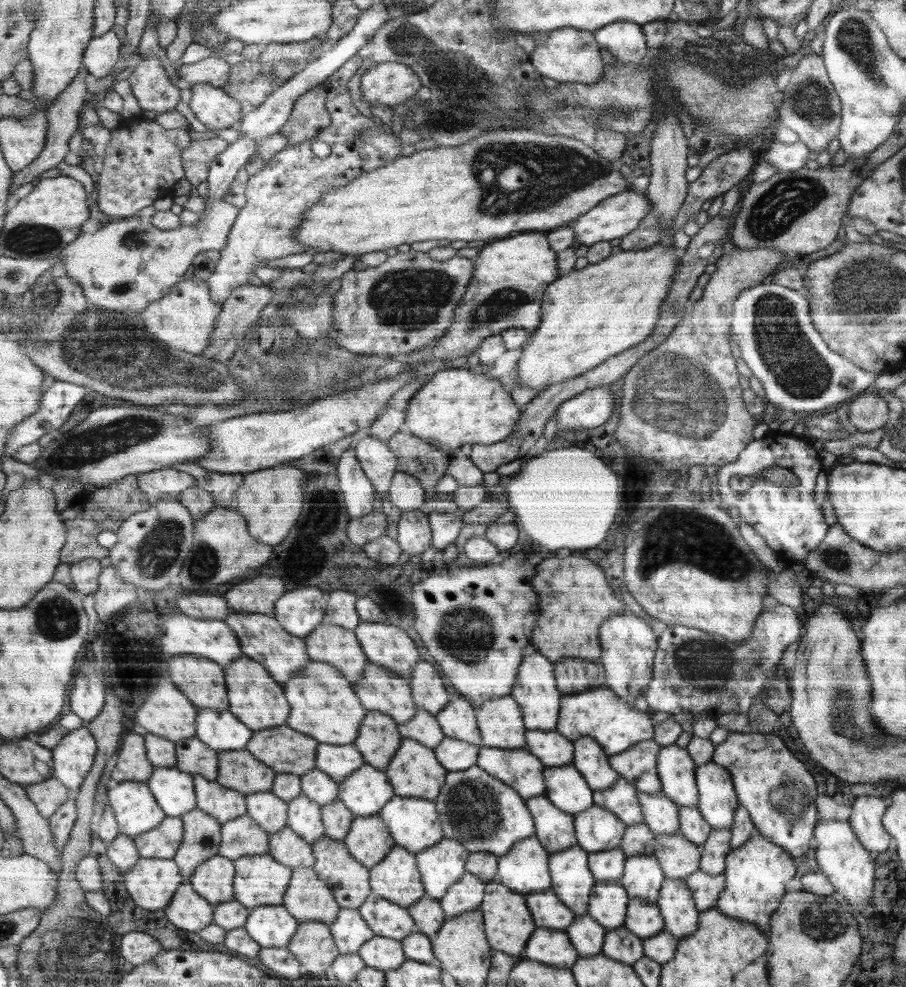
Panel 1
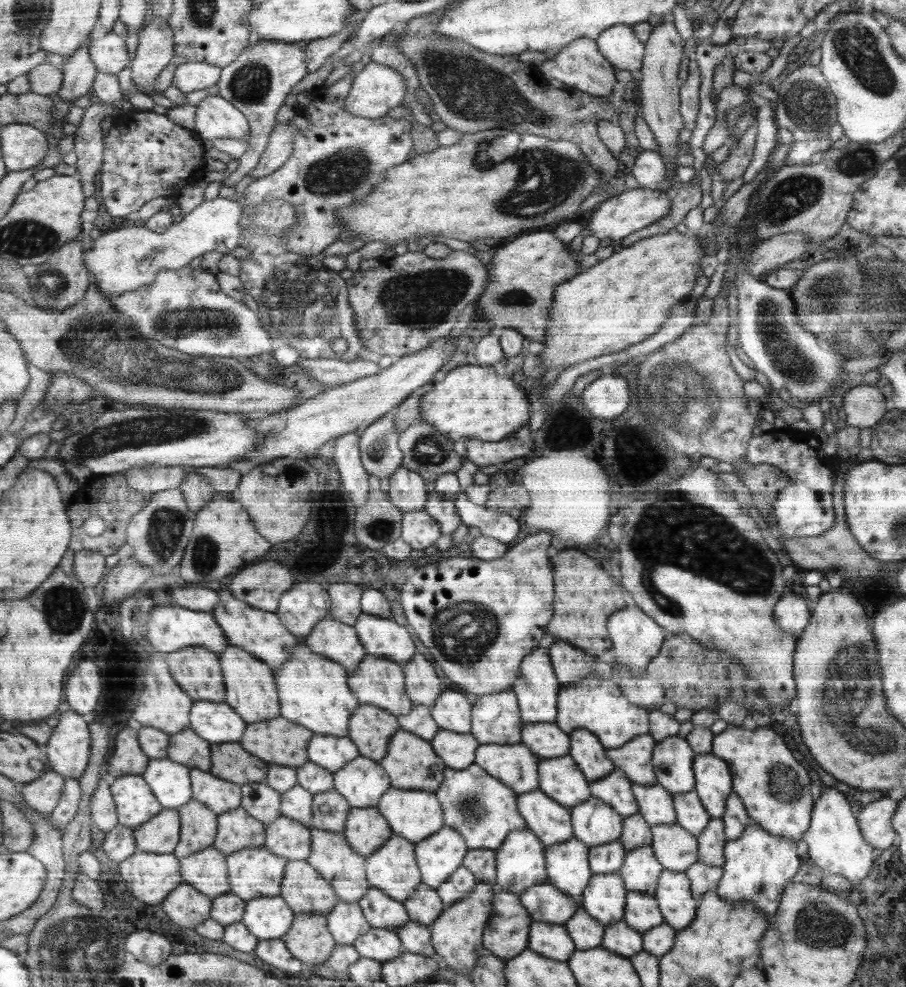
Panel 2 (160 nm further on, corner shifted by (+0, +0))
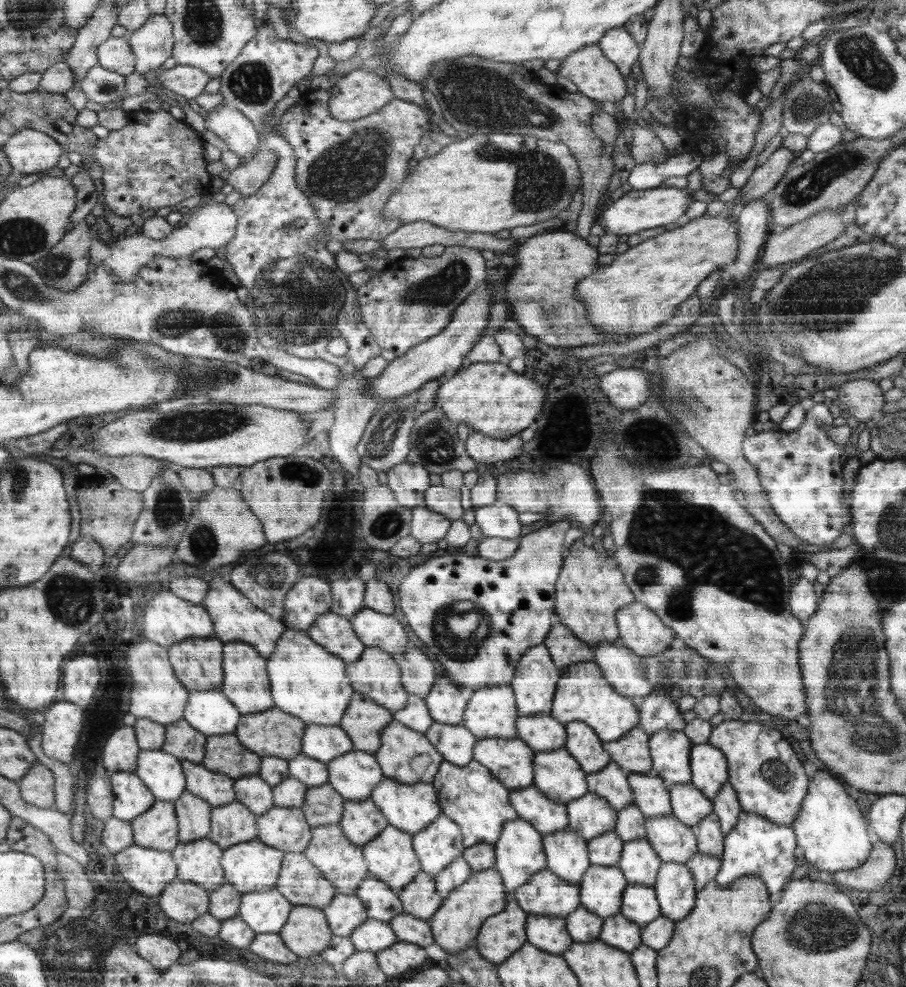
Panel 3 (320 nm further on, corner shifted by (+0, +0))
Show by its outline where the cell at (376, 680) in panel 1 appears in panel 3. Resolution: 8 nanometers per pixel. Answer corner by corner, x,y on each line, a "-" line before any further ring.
367,646
356,662
347,664
348,675
356,693
362,693
391,712
406,704
406,688
400,682
398,664
389,652

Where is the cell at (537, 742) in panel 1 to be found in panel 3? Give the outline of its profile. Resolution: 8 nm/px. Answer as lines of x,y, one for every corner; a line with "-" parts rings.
523,716
518,719
517,725
518,738
538,752
560,750
568,742
565,724
560,724
552,716

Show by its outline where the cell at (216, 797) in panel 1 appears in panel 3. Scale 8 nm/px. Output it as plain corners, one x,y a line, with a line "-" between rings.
181,760
186,776
186,791
194,793
213,807
236,801
236,780
220,772
206,769
204,765

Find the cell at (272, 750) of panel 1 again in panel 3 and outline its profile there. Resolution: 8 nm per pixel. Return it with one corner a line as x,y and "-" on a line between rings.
274,706
268,711
245,714
241,722
238,723
235,735
246,749
252,750
261,758
276,756
290,761
302,754
302,739
306,726
308,724
301,718
292,716
282,709
278,710
278,707

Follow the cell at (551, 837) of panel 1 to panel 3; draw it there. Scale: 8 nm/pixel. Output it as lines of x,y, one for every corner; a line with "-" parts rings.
535,786
512,789
509,800
518,817
529,822
542,836
569,827
568,805
547,797

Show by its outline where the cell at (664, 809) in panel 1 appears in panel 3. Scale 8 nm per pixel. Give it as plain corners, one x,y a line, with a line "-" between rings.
630,774
630,785
632,786
634,798
633,802
637,808
643,813
646,818
652,818
657,816
666,816
670,814
670,799
668,798
668,790
664,786
664,780
660,777
648,774

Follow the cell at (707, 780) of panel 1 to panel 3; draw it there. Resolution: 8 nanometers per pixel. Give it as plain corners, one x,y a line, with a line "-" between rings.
696,744
692,750
692,783
701,789
710,800
718,794
720,787
728,780
728,765
725,754
721,749
706,744

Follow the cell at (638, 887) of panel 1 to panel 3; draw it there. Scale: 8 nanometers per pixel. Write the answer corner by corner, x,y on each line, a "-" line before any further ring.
644,838
625,842
621,859
616,865
630,885
652,887
657,883
657,874
662,863
653,845

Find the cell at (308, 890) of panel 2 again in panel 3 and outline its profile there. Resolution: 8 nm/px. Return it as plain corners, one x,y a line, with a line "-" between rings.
301,852
285,853
276,889
294,906
319,909
326,908
338,894
333,882

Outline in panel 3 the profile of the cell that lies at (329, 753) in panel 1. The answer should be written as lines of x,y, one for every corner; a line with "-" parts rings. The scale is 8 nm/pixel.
339,724
309,725
305,728
301,750
308,758
328,765
338,756
344,756
355,748
352,738

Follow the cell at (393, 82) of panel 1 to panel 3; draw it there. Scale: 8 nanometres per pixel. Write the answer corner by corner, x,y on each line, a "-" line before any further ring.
358,69
331,88
328,109
336,120
358,120
382,110
394,98
388,80

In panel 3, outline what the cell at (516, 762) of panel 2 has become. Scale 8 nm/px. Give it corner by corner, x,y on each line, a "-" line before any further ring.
485,738
480,740
473,749
473,758
479,764
490,769
490,773
501,782
502,785
508,786
510,790
528,788
532,786
532,776
534,776
534,768
532,768
532,758
534,758
534,750
525,744
520,738

